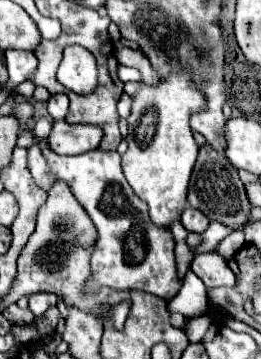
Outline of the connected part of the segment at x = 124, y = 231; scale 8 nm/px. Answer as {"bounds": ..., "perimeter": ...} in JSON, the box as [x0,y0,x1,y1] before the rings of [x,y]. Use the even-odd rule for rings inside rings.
{"bounds":[36,138,182,302],"perimeter":[[[36,138],[36,144],[42,148],[42,154],[46,156],[56,178],[66,180],[70,184],[74,196],[86,208],[94,226],[98,228],[98,240],[94,244],[90,264],[92,276],[86,280],[82,292],[96,292],[102,286],[114,290],[144,290],[170,302],[182,286],[176,272],[172,236],[168,230],[154,228],[154,224],[146,220],[146,204],[142,204],[138,196],[134,196],[130,184],[126,182],[120,168],[120,154],[92,150],[78,156],[60,156],[54,154],[40,138]],[[130,232],[134,232],[134,242],[144,248],[144,262],[130,262],[126,254],[124,246]]]}

